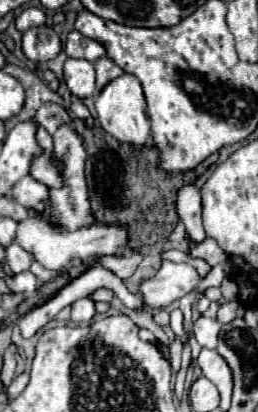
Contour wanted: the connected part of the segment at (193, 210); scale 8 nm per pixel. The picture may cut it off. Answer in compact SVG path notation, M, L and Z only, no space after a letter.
M195 185L181 187L181 191L177 195L177 213L187 227L189 241L195 245L203 243L205 231L203 231L203 223L201 223L201 195Z

